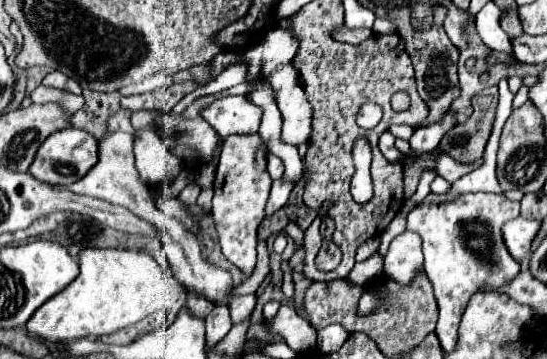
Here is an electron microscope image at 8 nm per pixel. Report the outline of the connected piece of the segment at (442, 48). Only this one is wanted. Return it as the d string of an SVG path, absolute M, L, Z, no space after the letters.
M435 20L433 22L433 28L429 28L427 32L415 32L415 30L411 30L411 32L401 34L401 38L405 42L405 52L409 54L409 58L413 62L413 68L415 68L417 92L423 98L423 102L427 104L427 108L429 108L427 118L421 124L415 124L413 128L431 126L435 122L441 122L443 116L447 114L449 106L453 104L453 100L459 98L459 80L457 80L457 60L459 60L459 52L449 42L449 38L447 38L447 34L445 34L445 30L443 30L443 26L441 26L439 20Z

